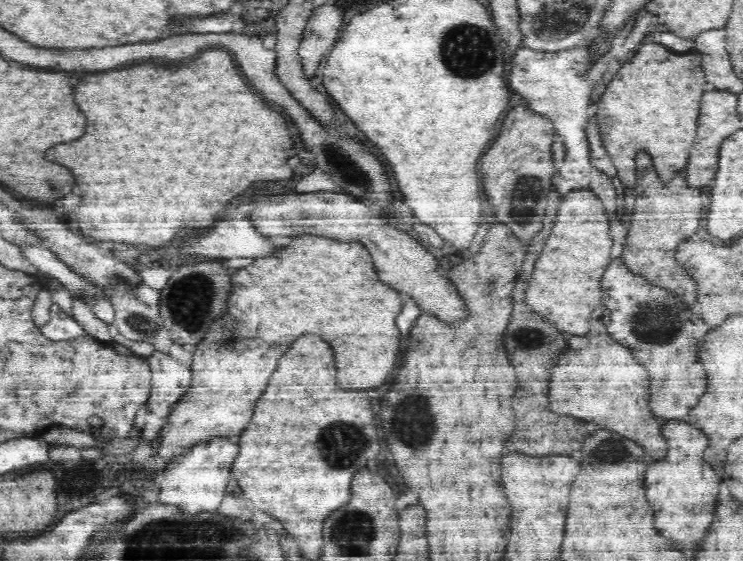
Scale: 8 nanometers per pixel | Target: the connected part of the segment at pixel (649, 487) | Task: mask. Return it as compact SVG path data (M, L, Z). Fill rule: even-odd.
M684 418L662 421L661 434L668 445L666 456L646 470L644 480L646 498L656 512L656 528L666 536L698 540L712 520L714 500L718 494L714 468L704 460L708 437Z

